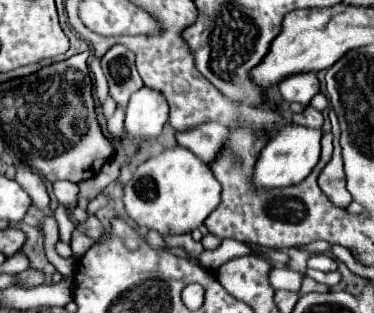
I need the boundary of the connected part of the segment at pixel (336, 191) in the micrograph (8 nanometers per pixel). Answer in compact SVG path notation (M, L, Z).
M331 110L329 112L329 120L331 123L331 132L333 134L333 154L332 161L324 167L322 175L320 175L320 189L324 191L324 195L338 207L348 207L352 197L346 189L346 173L342 167L342 151L340 151L340 125L336 113Z

